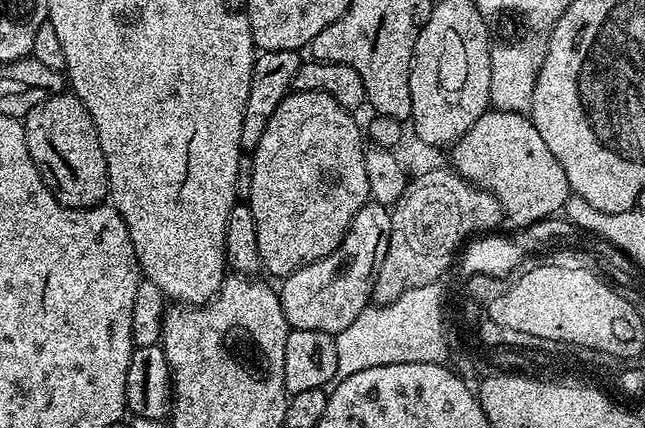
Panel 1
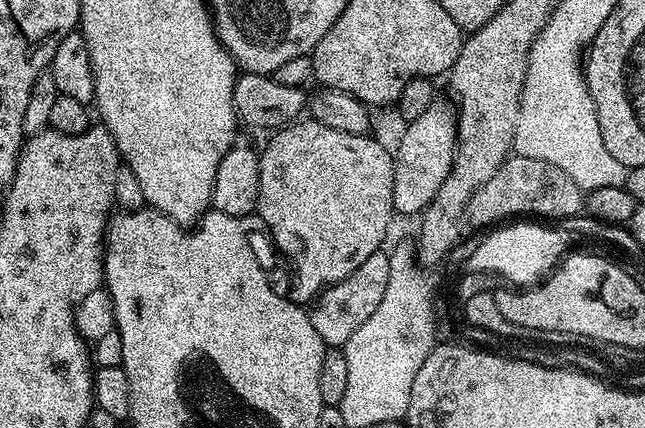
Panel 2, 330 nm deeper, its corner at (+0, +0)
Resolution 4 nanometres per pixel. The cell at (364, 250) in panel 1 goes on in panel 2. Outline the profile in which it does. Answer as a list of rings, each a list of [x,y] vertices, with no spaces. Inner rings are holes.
[[[384,250],[370,254],[370,258],[366,258],[366,262],[358,266],[358,270],[354,270],[354,274],[325,288],[316,297],[311,305],[310,315],[314,330],[318,330],[325,345],[342,346],[348,341],[350,334],[354,334],[354,330],[358,330],[358,326],[362,326],[362,322],[366,322],[366,318],[370,318],[370,314],[378,310],[382,297],[386,294],[386,282],[390,282],[388,258],[389,253]]]

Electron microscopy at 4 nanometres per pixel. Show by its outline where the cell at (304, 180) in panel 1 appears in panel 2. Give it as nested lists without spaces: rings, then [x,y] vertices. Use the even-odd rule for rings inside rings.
[[[301,118],[286,127],[273,131],[268,145],[260,152],[260,193],[258,220],[268,227],[272,240],[284,251],[284,256],[296,267],[296,285],[290,296],[304,306],[315,301],[325,288],[345,280],[370,254],[385,247],[388,227],[392,224],[394,209],[394,156],[372,140],[371,135],[346,134],[330,130],[311,118]]]

